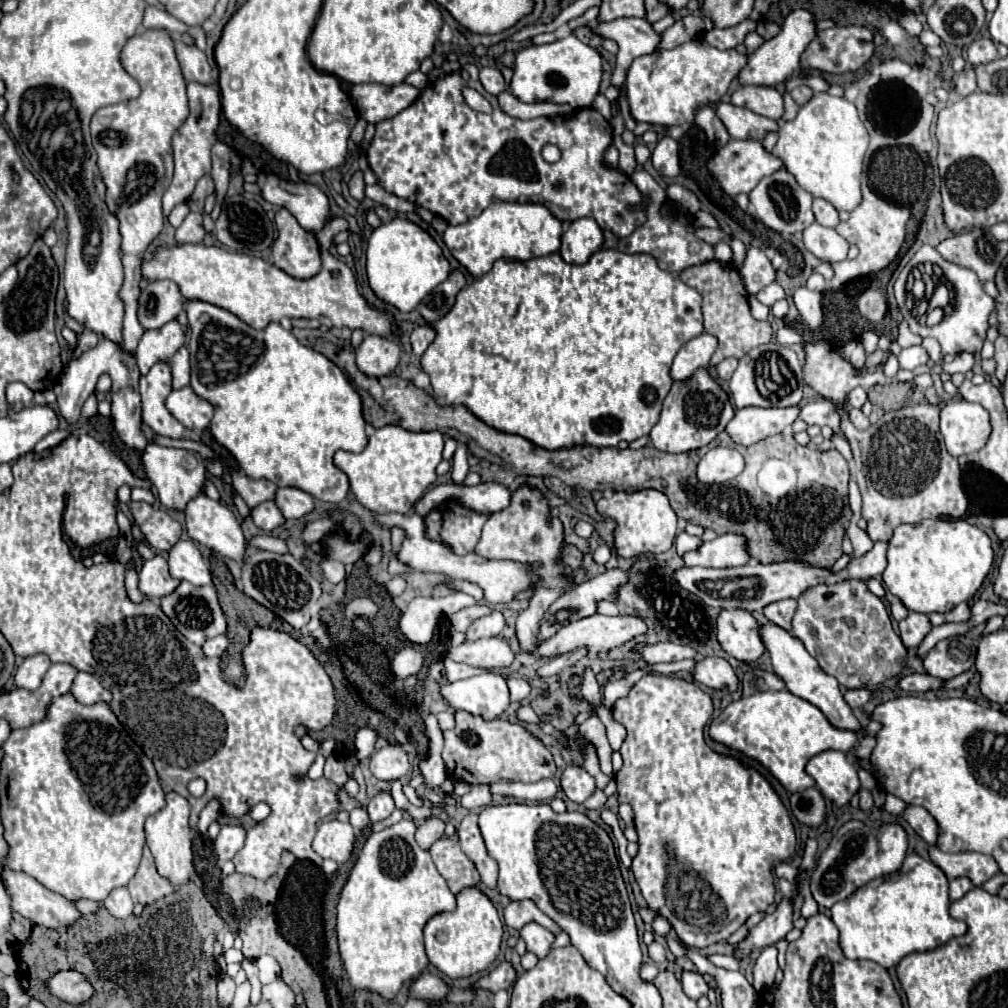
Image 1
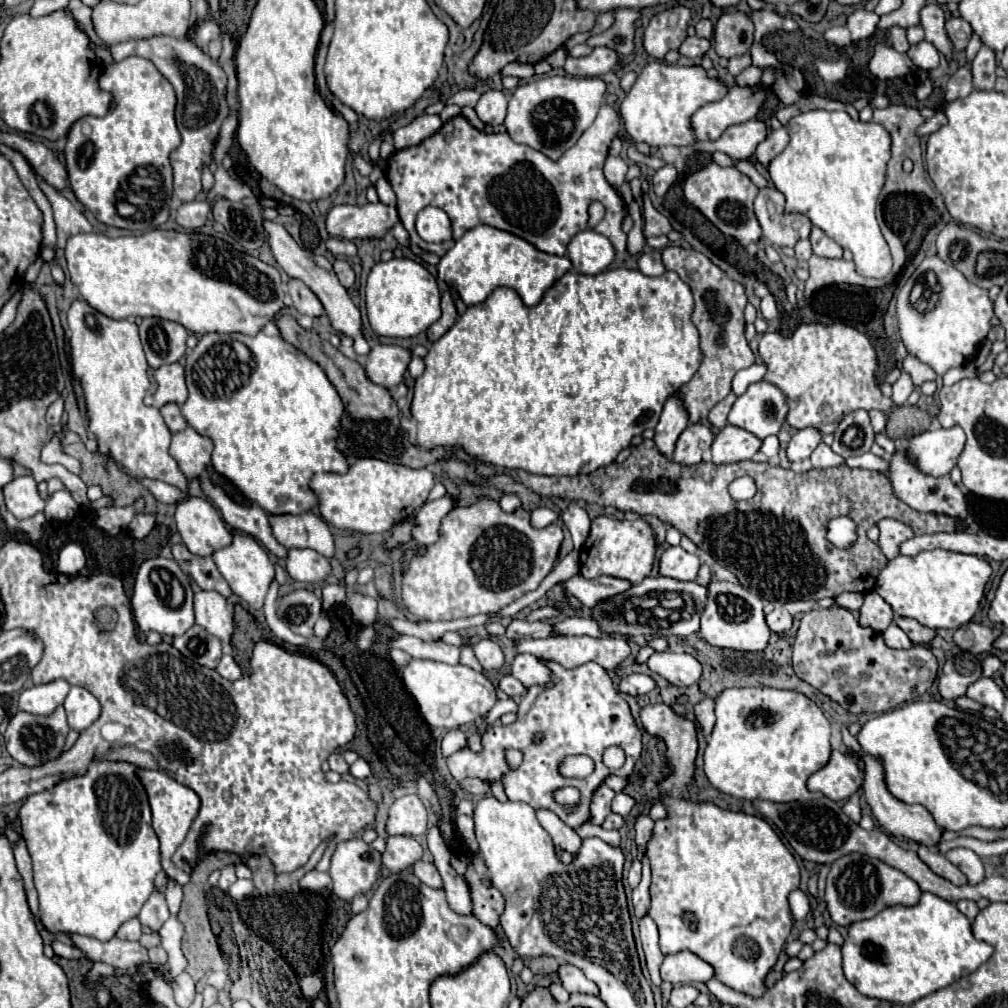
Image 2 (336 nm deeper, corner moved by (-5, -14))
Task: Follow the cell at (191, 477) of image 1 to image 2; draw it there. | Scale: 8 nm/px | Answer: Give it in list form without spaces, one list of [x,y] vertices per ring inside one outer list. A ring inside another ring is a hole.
[[[185,496],[179,500],[175,522],[183,544],[199,556],[211,556],[215,550],[231,544],[231,532],[221,514],[203,498]]]

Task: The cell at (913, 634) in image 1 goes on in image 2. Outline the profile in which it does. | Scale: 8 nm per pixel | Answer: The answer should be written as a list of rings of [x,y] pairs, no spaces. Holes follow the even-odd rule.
[[[891,624],[885,632],[883,632],[883,638],[885,638],[885,644],[889,648],[911,648],[913,642],[909,640],[909,636],[897,626],[897,624]]]

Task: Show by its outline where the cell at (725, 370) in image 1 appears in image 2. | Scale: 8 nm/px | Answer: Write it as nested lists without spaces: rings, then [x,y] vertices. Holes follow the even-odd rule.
[[[731,392],[725,400],[721,400],[721,402],[719,402],[711,412],[709,412],[709,422],[711,422],[713,426],[723,428],[723,426],[727,424],[727,414],[729,414],[729,410],[731,410],[735,398],[737,398],[737,396]]]

